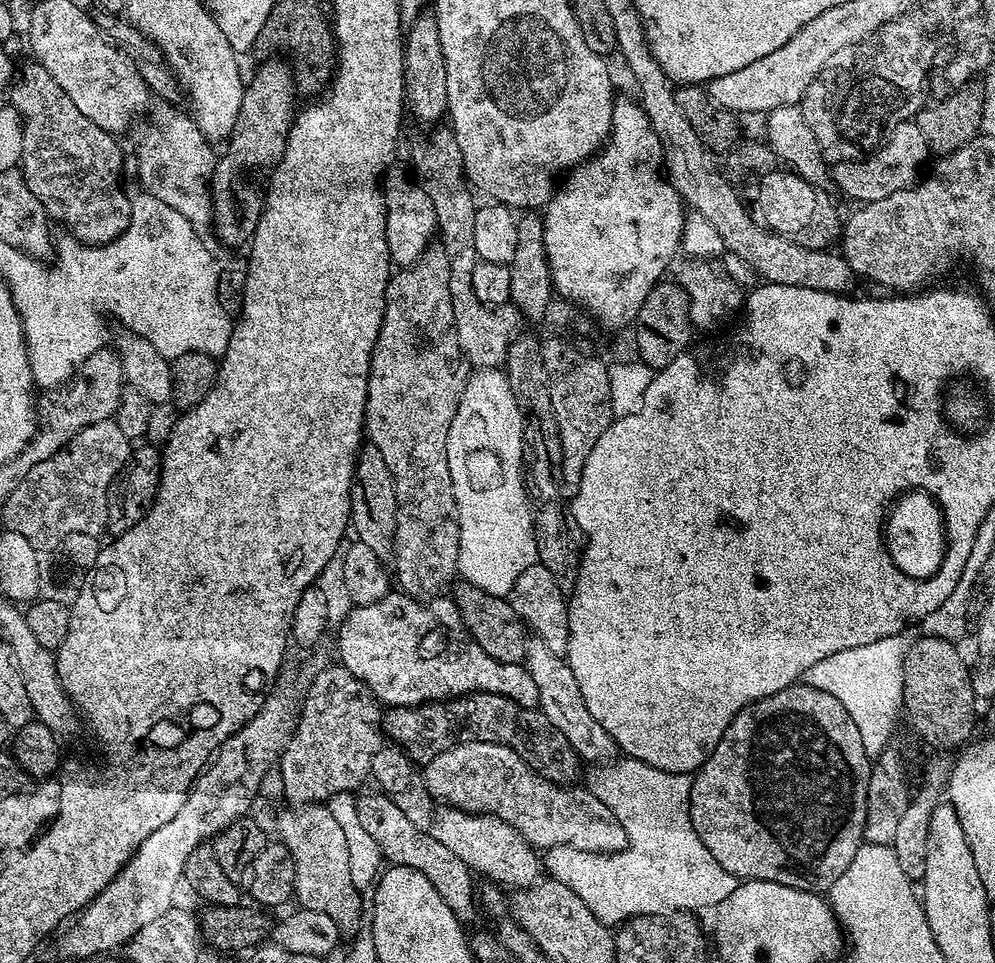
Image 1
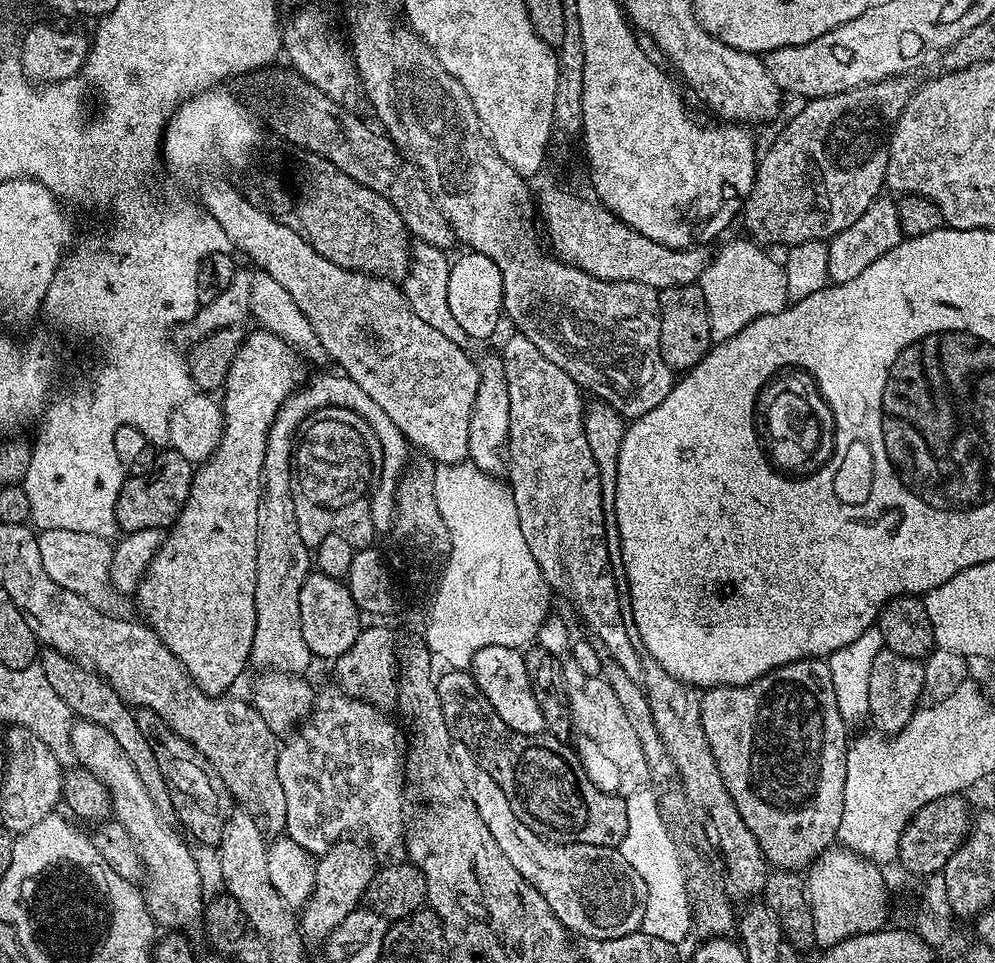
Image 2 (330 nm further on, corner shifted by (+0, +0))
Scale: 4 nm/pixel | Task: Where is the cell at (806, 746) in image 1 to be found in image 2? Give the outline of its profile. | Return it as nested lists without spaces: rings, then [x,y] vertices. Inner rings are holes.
[[[827,659],[795,660],[749,684],[723,684],[707,689],[700,697],[700,717],[706,742],[710,742],[714,762],[718,762],[718,774],[722,774],[722,782],[726,782],[730,798],[734,798],[742,822],[750,826],[750,834],[754,834],[764,859],[773,869],[807,869],[837,843],[850,728],[842,714],[838,714],[838,698],[834,698]]]

